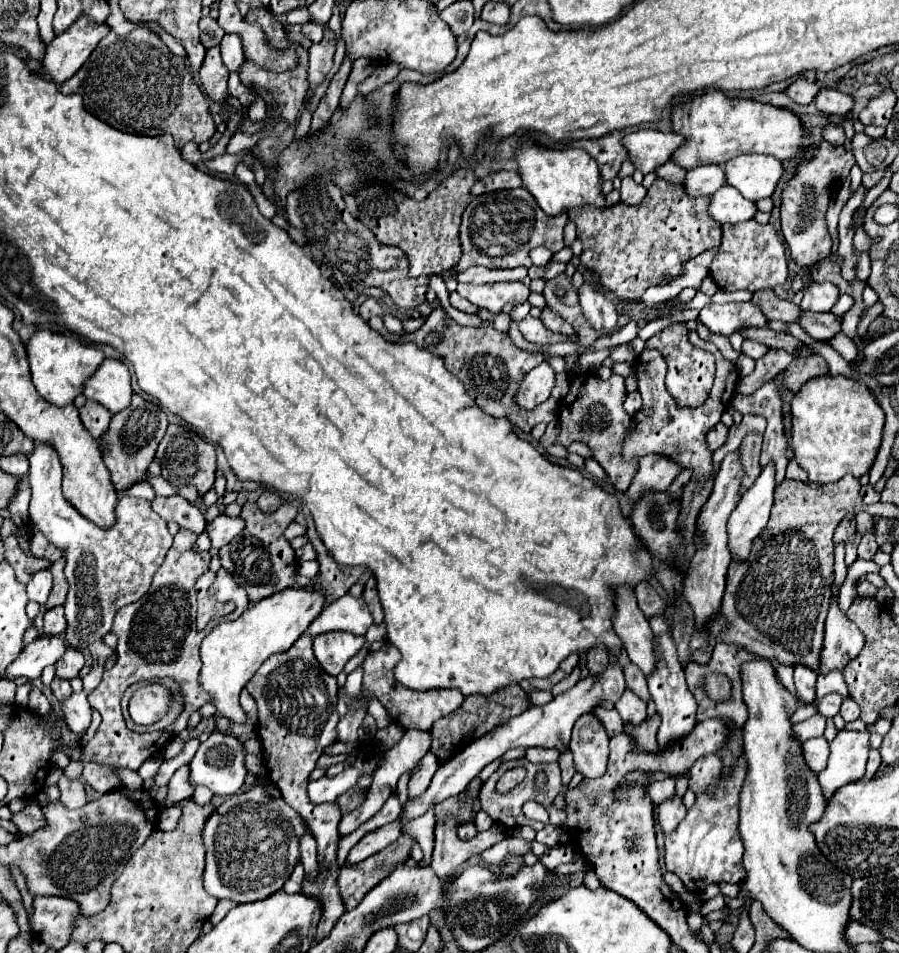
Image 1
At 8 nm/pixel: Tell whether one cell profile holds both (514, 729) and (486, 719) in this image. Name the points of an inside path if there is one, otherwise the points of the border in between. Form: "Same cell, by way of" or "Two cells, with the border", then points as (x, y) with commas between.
Two cells, with the border (440, 763), (448, 762), (465, 746), (472, 743), (472, 741), (487, 735), (490, 731), (495, 731), (507, 720), (521, 715), (533, 706)

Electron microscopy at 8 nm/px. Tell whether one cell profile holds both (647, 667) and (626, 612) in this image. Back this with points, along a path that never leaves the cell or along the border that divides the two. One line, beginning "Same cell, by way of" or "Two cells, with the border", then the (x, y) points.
Same cell, by way of (641, 640)

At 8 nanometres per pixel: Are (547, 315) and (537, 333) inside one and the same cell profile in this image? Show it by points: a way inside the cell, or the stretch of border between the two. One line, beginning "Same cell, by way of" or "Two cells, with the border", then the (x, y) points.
Two cells, with the border (540, 318), (542, 320), (542, 323), (550, 331), (555, 331), (558, 333), (569, 335), (571, 341)

